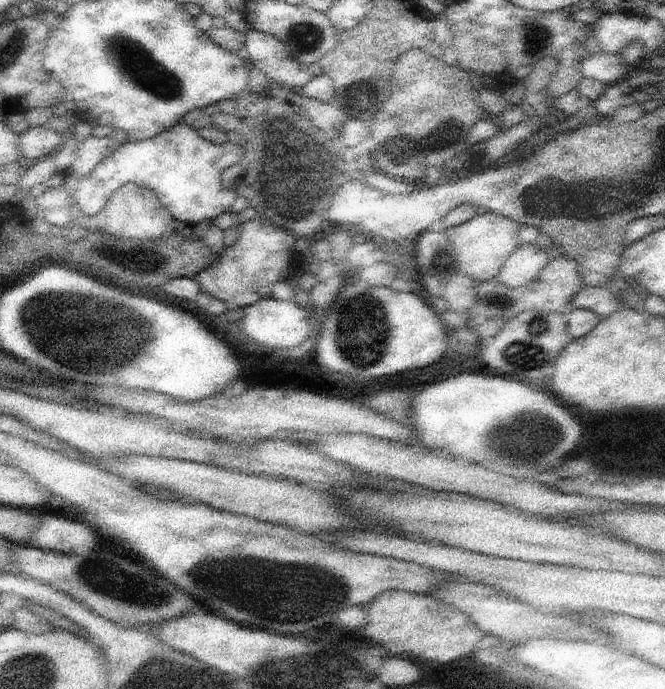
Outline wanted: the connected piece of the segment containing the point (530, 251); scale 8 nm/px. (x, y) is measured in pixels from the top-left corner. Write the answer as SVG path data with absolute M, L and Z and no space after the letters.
M523 244L505 260L497 280L507 288L519 288L537 278L537 274L549 264L549 254L537 244Z

